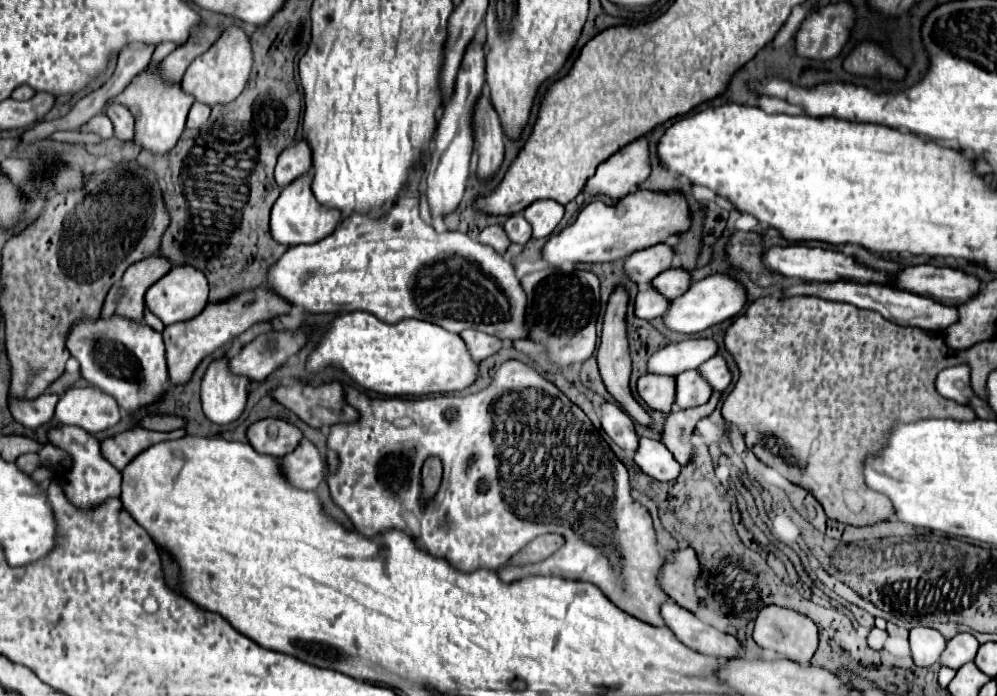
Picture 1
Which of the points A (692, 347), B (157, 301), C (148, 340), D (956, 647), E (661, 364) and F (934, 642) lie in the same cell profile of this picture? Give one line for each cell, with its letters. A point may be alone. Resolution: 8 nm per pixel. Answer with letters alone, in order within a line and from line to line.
A E
B
C
D
F

